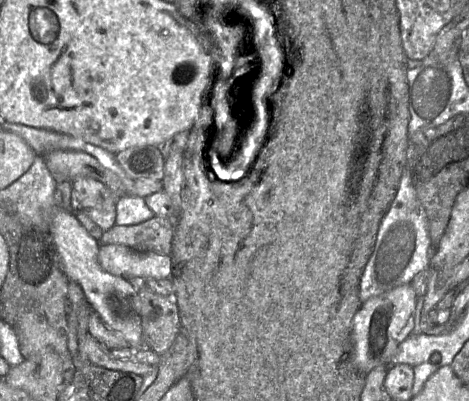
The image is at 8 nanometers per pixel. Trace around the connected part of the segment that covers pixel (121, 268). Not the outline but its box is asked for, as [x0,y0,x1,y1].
[98,244,172,279]

